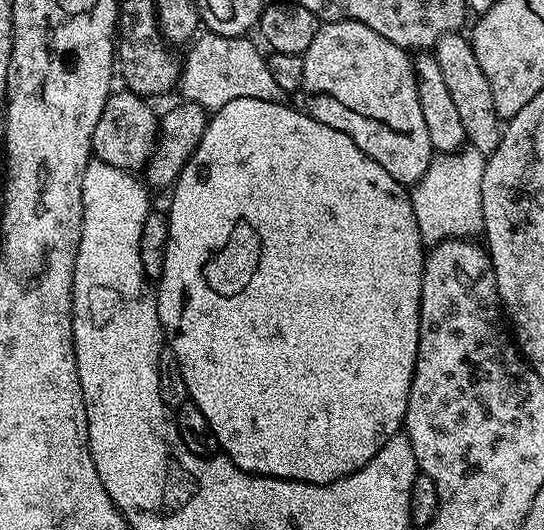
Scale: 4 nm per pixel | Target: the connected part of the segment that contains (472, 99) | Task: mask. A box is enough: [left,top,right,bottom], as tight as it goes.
[434,33,502,155]

